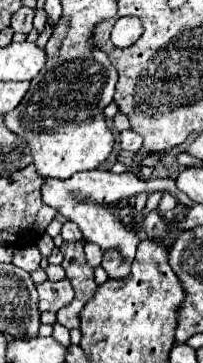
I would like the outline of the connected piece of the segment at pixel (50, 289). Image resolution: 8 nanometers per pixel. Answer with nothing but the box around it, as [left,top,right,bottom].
[37,278,73,312]

